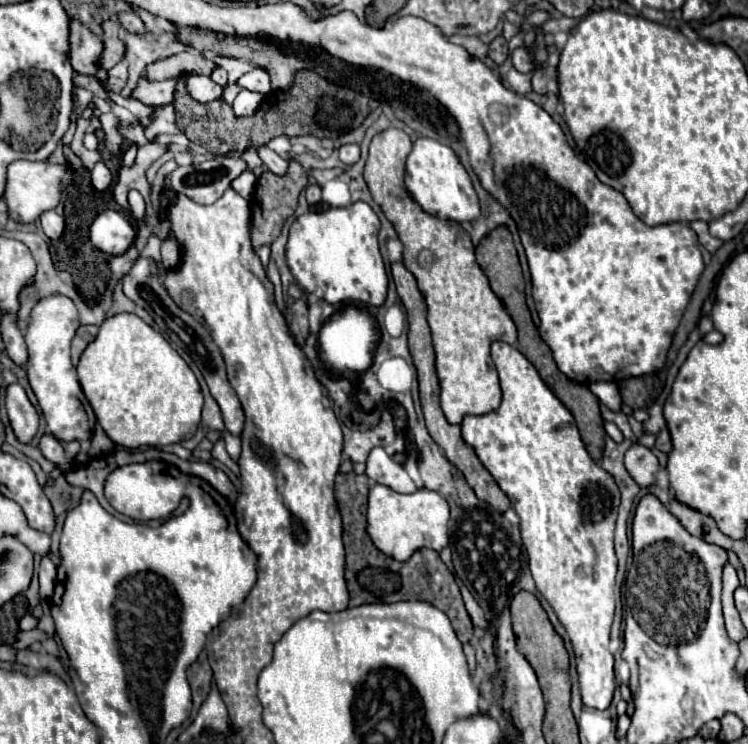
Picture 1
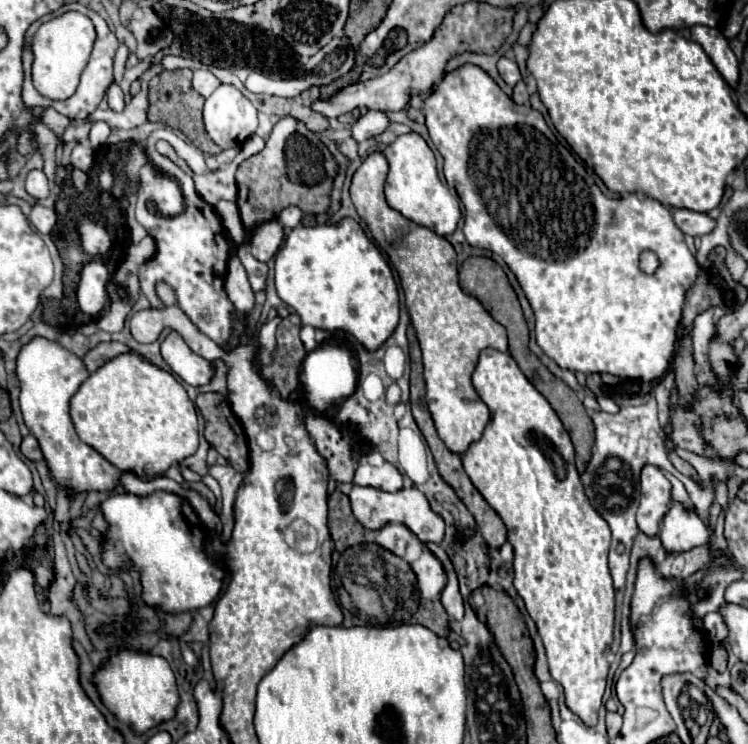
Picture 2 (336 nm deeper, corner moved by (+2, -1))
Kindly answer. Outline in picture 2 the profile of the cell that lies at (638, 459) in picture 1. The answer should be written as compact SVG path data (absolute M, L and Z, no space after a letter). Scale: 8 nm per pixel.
M644 466L640 486L642 492L640 492L640 506L636 512L636 522L640 532L654 538L658 536L658 526L670 508L672 484L666 480L660 468Z

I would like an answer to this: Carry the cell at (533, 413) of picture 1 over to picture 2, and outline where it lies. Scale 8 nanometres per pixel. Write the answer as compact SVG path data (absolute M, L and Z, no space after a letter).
M486 348L472 374L472 384L482 402L488 406L492 418L482 434L482 440L474 442L464 454L464 470L508 528L508 542L514 548L514 588L524 600L530 618L536 622L546 648L550 676L564 688L566 706L578 714L586 726L594 726L606 688L606 654L614 632L614 588L608 572L610 528L590 506L582 490L582 482L574 466L574 446L568 432L546 398L530 386L514 358L506 352Z

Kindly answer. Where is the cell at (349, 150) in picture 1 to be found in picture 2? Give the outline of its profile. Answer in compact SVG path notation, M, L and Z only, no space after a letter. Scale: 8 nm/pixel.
M368 110L352 124L352 136L358 142L364 142L368 138L382 134L388 126L390 126L390 120L384 110Z

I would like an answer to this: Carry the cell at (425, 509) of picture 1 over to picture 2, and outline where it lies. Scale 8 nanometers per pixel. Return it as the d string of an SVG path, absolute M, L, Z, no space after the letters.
M352 486L348 498L350 498L352 512L354 512L356 520L368 530L380 530L382 526L386 526L390 522L398 522L398 524L404 524L406 528L410 528L424 544L428 544L428 542L438 544L444 538L442 518L438 518L438 514L434 514L430 510L426 496L418 488L402 488L402 490L390 494L390 492L382 492L382 490L376 490L376 488Z

